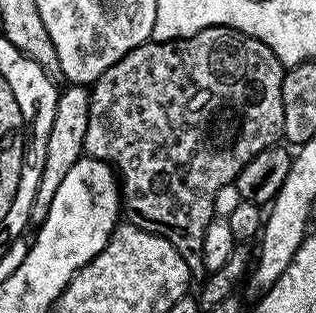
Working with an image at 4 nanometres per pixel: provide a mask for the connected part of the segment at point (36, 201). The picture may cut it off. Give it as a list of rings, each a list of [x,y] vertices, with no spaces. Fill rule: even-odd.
[[[71,84],[59,92],[59,101],[53,114],[53,126],[49,126],[49,142],[45,142],[45,166],[41,170],[41,178],[37,186],[37,194],[33,198],[31,215],[32,225],[38,226],[45,222],[49,214],[49,206],[53,206],[53,198],[61,181],[77,161],[84,159],[85,130],[88,129],[90,108],[90,91],[84,85]]]

